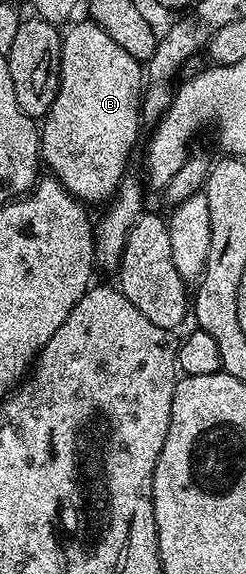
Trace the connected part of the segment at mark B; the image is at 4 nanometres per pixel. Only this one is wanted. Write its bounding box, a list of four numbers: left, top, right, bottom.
[41,21,145,204]

